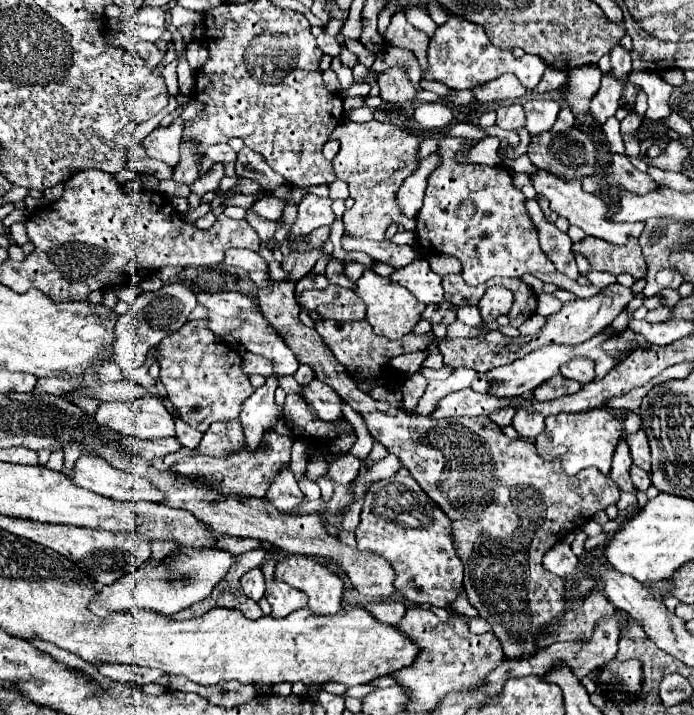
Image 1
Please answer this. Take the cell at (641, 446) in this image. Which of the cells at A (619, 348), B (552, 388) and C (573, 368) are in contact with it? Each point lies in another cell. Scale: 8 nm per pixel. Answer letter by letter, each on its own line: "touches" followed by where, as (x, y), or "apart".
A: apart
B: apart
C: apart

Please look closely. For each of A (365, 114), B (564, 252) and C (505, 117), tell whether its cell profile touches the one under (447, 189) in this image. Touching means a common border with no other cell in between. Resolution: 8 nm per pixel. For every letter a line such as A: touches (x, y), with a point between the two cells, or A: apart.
A: apart
B: touches (537, 236)
C: apart

